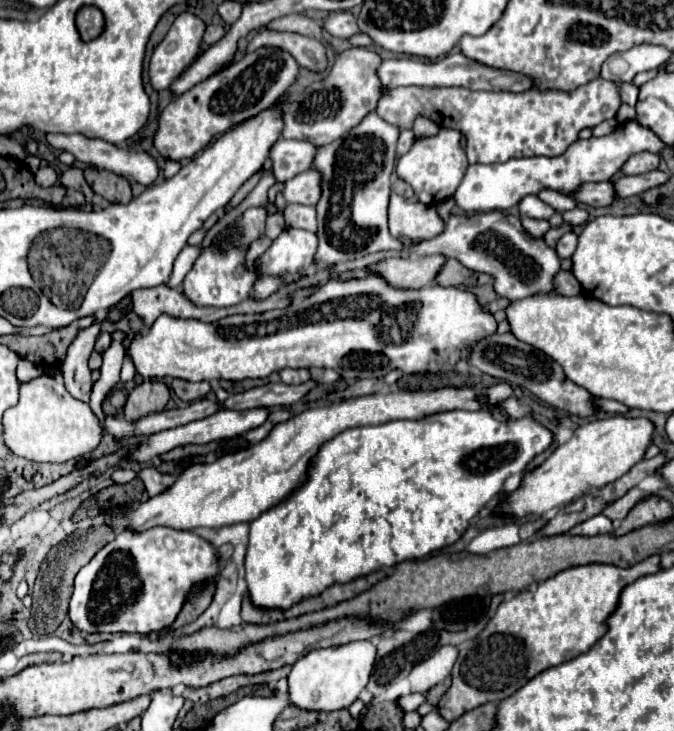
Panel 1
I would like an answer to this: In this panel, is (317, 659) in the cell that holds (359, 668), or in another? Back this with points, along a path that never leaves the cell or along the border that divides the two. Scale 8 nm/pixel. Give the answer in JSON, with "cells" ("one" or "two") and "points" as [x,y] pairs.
{"cells":"one","points":[[338,671]]}

